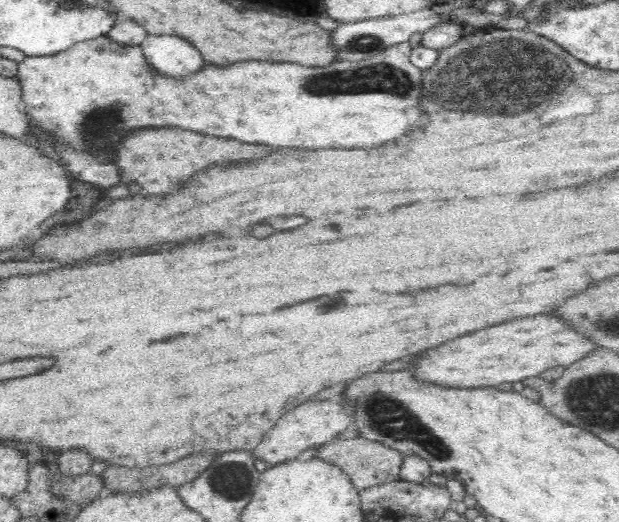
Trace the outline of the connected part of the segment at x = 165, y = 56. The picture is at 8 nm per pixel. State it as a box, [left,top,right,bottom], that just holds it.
[140,34,206,77]

